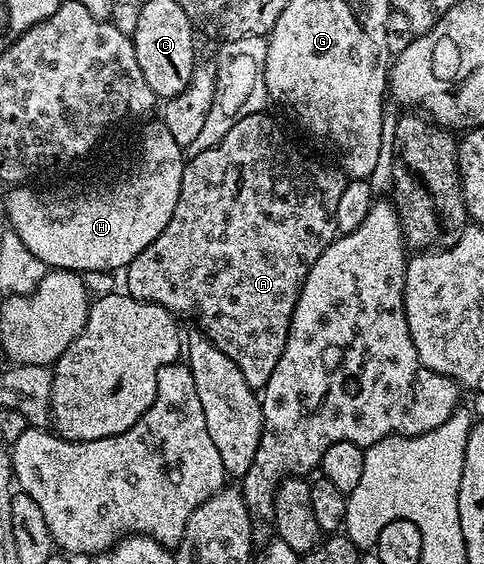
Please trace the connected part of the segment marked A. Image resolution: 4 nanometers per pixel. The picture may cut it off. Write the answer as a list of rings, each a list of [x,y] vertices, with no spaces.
[[[257,113],[242,117],[242,121],[233,123],[225,131],[224,136],[210,149],[202,153],[191,156],[184,164],[182,173],[182,189],[178,189],[178,205],[174,205],[174,214],[170,216],[170,221],[166,221],[166,229],[134,257],[134,261],[126,268],[128,274],[127,294],[136,299],[141,299],[147,303],[156,303],[159,307],[166,308],[167,311],[175,313],[177,316],[188,315],[191,311],[196,311],[196,319],[199,330],[203,331],[212,344],[238,369],[242,369],[242,377],[246,377],[246,385],[253,389],[263,389],[266,381],[270,381],[270,373],[274,373],[274,365],[278,365],[278,357],[282,357],[282,349],[286,345],[286,337],[290,329],[292,314],[296,308],[296,302],[300,296],[302,285],[318,257],[322,257],[324,250],[332,244],[338,232],[336,230],[336,214],[338,213],[338,197],[342,197],[342,189],[346,189],[349,180],[339,166],[327,167],[324,163],[319,163],[316,159],[307,159],[300,155],[296,147],[288,144],[288,139],[284,136],[284,131],[268,115]]]

